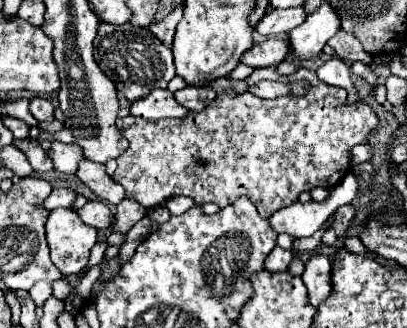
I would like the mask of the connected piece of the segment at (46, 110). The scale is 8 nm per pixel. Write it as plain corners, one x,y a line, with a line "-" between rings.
33,97
29,111
37,121
53,121
53,105
43,97

